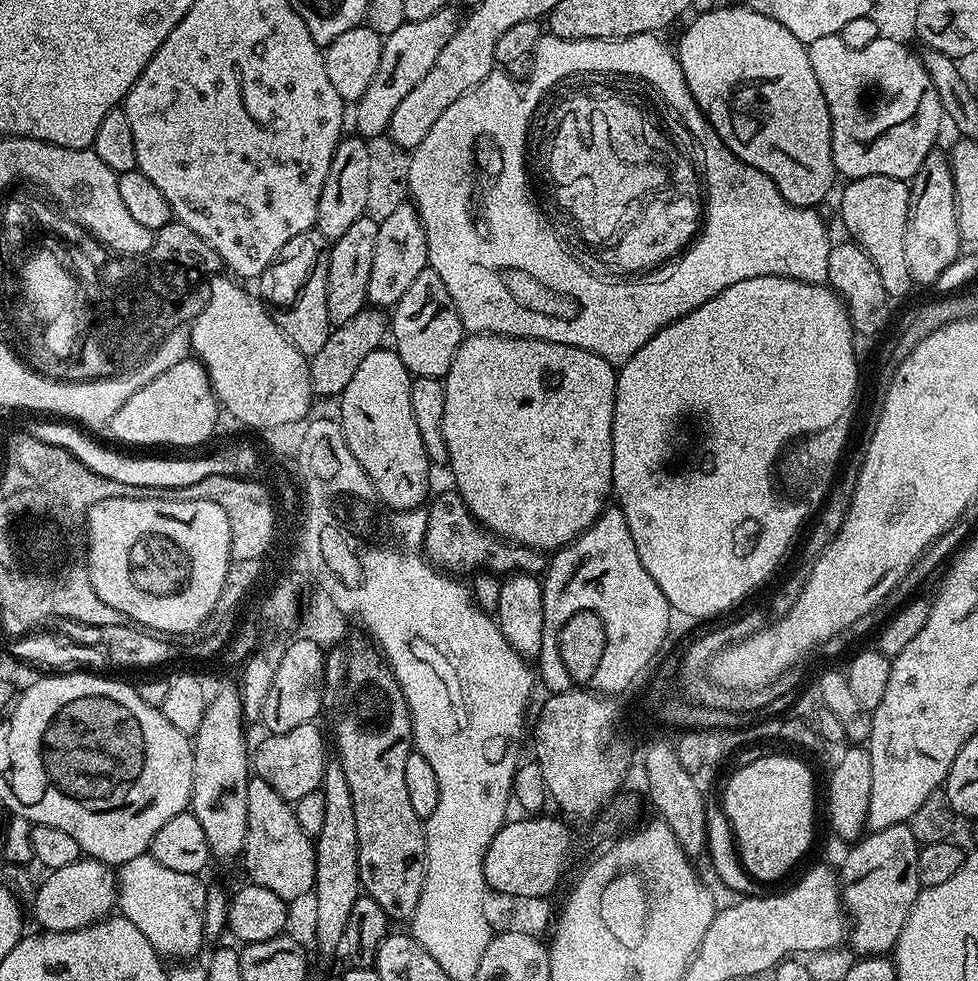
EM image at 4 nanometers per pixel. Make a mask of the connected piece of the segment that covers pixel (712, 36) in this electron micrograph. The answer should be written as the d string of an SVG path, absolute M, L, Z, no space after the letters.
M743 3L732 4L729 8L712 8L709 12L704 12L701 16L696 16L688 24L688 29L680 36L680 45L675 45L676 57L680 59L682 74L686 74L686 86L690 86L690 94L694 102L702 110L702 114L714 126L718 138L722 138L725 146L731 150L742 162L762 170L766 178L778 186L782 198L799 208L816 208L828 196L828 191L832 188L832 179L837 179L838 173L834 166L832 157L832 119L826 98L822 94L822 86L818 86L818 78L814 78L814 66L810 66L807 47L782 22L774 22L774 18L766 18L766 14L758 14L758 10L745 6Z

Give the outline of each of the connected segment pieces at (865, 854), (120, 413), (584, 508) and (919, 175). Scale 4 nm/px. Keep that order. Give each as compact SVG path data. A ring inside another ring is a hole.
M911 823L869 831L851 845L846 864L838 868L838 879L840 899L850 921L850 948L857 957L884 956L895 949L921 890L918 878L921 847L914 838Z
M182 358L146 382L146 386L134 390L134 394L130 394L130 398L126 398L126 402L122 402L122 406L118 406L118 410L108 419L106 428L112 431L114 439L124 444L169 444L172 448L192 448L211 438L219 416L222 416L222 409L212 393L203 364L195 358Z
M468 334L450 362L450 370L444 377L446 410L442 410L442 434L448 451L447 467L452 468L456 479L455 491L460 493L469 514L489 532L510 540L551 553L576 540L594 523L604 511L614 492L612 482L612 419L616 405L617 369L598 354L574 346L555 344L549 340L530 340L527 336L493 336L491 334Z
M933 150L930 154L926 154L926 162L918 166L915 176L910 181L910 202L906 218L906 267L910 269L910 278L916 286L935 285L939 275L954 263L962 252L962 241L956 221L956 191L952 177L952 162L947 151L940 151Z

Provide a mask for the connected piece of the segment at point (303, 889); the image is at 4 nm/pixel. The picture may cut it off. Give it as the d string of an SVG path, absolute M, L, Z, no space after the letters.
M259 778L249 779L246 790L246 842L242 853L247 879L258 886L266 886L285 902L300 900L316 886L316 846L313 837L298 826L296 809L270 786Z

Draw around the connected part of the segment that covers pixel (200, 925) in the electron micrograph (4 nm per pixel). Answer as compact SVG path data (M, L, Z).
M150 854L130 858L130 862L119 865L118 868L118 891L116 903L119 915L125 916L142 934L146 942L154 946L154 950L160 953L161 957L173 956L173 961L188 962L200 952L200 947L206 944L204 938L204 911L206 910L206 884L200 881L197 874L182 874L179 870L170 870L162 866Z

